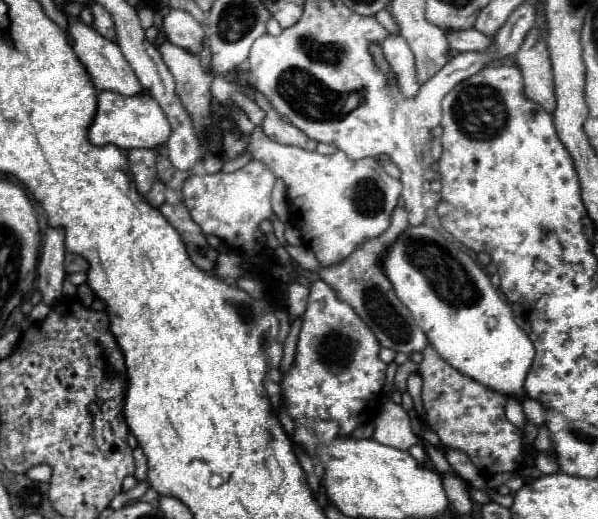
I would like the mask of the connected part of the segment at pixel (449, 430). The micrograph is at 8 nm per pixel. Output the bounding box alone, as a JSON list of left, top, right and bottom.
[418,346,524,478]

